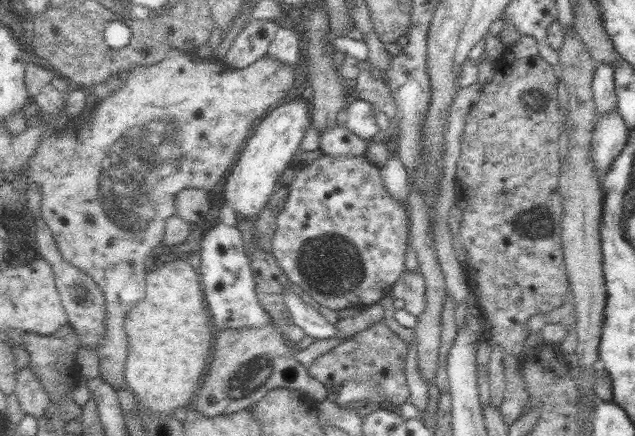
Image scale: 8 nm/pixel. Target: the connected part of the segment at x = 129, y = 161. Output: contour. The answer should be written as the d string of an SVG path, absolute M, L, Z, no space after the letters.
M173 47L163 56L160 62L141 62L128 71L124 85L98 104L95 115L93 115L93 121L87 121L85 117L81 116L73 118L65 129L59 129L52 135L47 135L45 140L36 148L35 154L30 158L26 183L28 183L28 186L30 184L38 186L41 191L40 215L51 229L59 252L68 263L91 275L93 280L103 289L107 309L105 319L107 334L100 340L96 354L100 360L100 377L106 380L114 389L122 386L127 387L124 379L124 355L126 355L126 347L128 347L128 337L126 337L124 320L127 318L128 312L144 299L145 275L147 274L146 259L153 255L152 249L163 241L165 222L176 213L176 194L189 187L210 191L212 187L216 187L216 183L226 173L231 171L232 163L235 162L236 157L246 145L249 136L252 135L254 121L264 118L270 110L281 104L281 101L288 95L288 91L292 89L292 83L295 79L294 68L295 66L276 61L274 57L267 53L263 59L256 61L245 69L238 70L226 66L225 61L204 60L190 51L184 52L178 47Z

